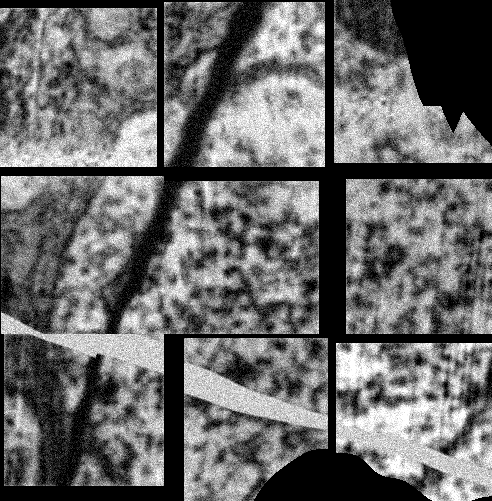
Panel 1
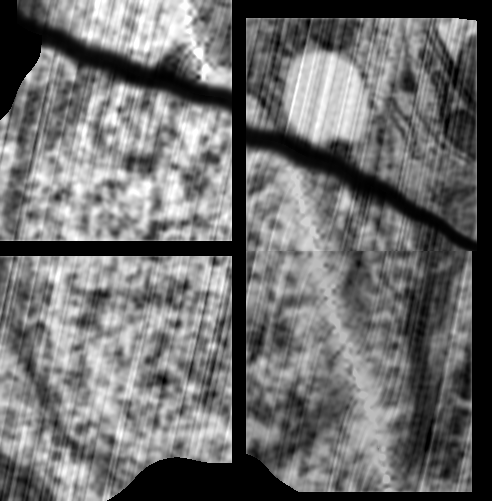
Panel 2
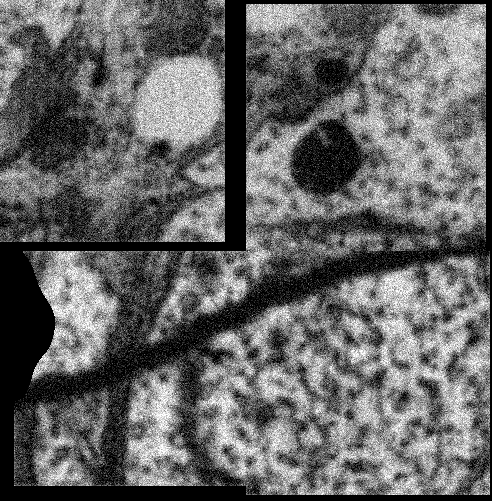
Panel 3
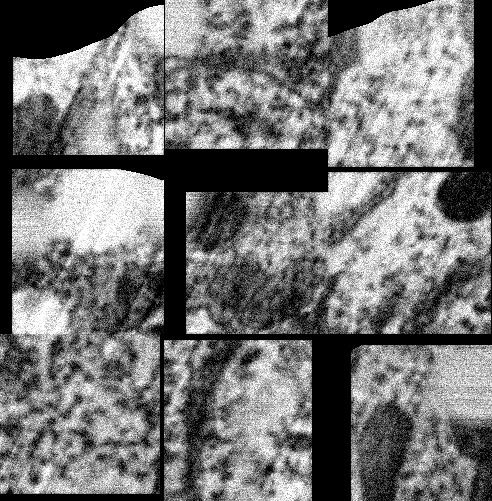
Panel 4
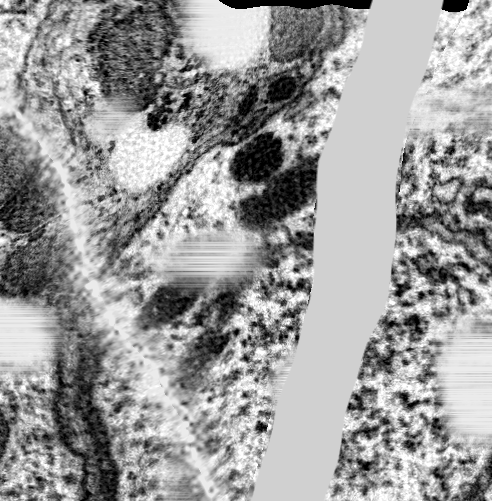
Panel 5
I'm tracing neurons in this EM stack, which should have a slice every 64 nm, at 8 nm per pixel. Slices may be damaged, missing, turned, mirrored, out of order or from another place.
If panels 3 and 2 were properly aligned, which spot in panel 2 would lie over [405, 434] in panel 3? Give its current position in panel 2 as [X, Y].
[119, 344]

